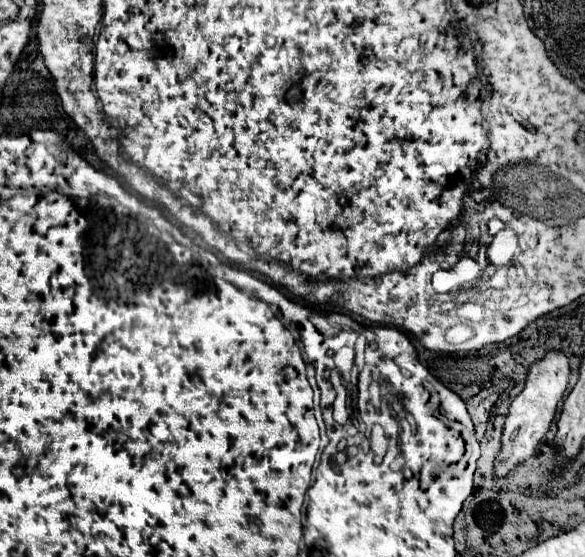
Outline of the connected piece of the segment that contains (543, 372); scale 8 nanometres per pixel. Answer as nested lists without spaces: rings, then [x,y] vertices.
[[[549,351],[539,363],[531,365],[527,381],[525,381],[525,389],[513,399],[509,413],[505,417],[501,451],[493,463],[495,467],[493,475],[497,479],[503,479],[509,473],[513,473],[525,459],[529,459],[537,451],[541,439],[547,435],[553,423],[557,403],[567,389],[567,379],[569,379],[569,361],[561,351]]]

